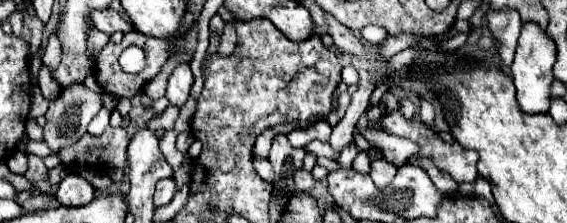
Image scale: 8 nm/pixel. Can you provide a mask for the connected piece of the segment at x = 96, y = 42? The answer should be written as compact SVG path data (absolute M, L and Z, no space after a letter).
M91 30L91 38L89 38L89 46L93 48L93 56L91 56L91 62L95 60L95 56L99 54L99 50L109 42L109 34L103 34L99 30Z

